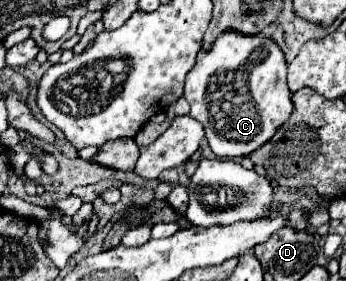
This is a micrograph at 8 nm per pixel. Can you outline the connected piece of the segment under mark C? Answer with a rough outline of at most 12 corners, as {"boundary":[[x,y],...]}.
{"boundary":[[223,31],[185,77],[221,159],[245,157],[293,103],[271,39]]}

